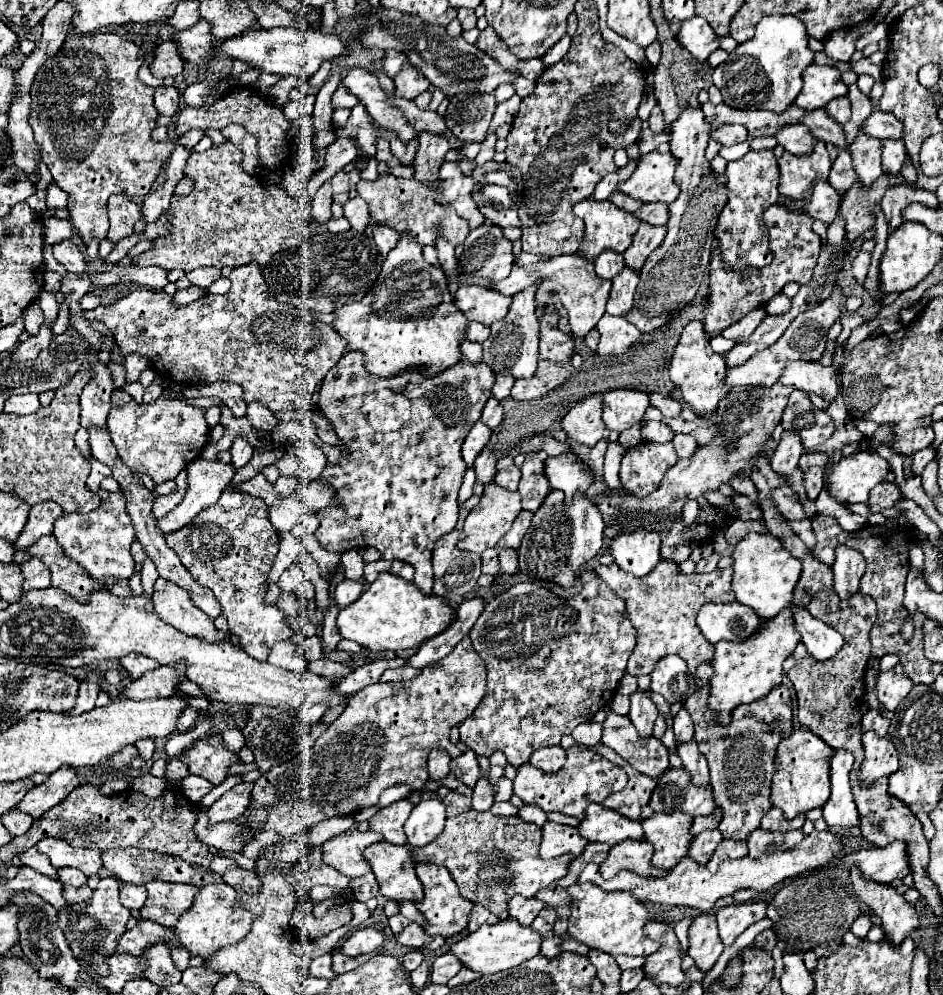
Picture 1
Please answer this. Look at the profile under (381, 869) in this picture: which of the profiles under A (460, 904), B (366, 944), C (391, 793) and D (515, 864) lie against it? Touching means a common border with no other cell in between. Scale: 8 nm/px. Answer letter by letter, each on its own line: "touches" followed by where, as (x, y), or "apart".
A: touches (419, 882)
B: apart
C: apart
D: touches (412, 855)

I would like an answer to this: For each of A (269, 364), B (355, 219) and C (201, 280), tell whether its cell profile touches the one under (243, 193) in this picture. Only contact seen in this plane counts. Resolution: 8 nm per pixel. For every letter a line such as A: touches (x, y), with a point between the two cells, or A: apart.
A: touches (248, 264)
B: apart
C: touches (203, 266)

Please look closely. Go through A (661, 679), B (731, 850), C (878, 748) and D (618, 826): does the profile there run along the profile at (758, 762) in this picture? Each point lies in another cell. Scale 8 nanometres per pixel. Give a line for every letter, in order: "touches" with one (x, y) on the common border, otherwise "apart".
A: touches (694, 690)
B: touches (734, 839)
C: apart
D: apart

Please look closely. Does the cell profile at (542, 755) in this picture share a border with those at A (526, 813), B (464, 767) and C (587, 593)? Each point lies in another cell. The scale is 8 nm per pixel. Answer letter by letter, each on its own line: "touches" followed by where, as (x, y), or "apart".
A: apart
B: apart
C: touches (542, 747)

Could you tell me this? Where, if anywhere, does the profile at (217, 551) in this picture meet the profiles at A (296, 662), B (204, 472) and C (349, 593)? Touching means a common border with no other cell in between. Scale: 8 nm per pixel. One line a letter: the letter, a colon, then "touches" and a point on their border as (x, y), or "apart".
A: touches (273, 645)
B: touches (199, 512)
C: apart

